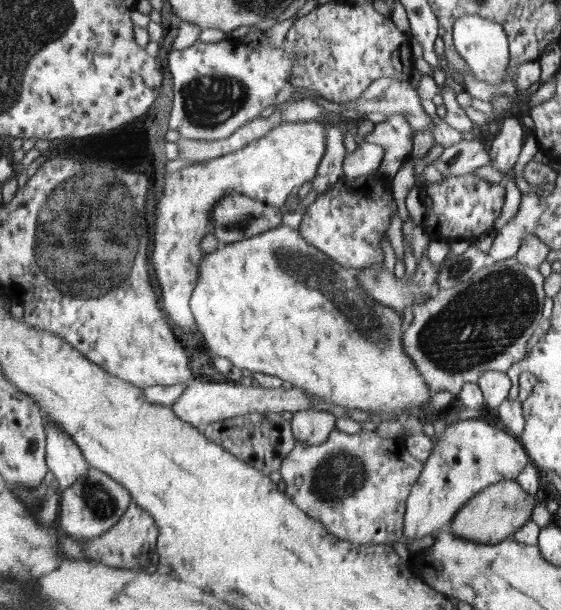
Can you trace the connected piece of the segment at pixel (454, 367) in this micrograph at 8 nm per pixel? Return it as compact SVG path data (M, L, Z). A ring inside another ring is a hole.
M516 257L490 262L469 280L458 282L453 288L438 289L426 302L412 306L414 319L403 337L406 353L426 379L431 396L447 391L457 398L464 386L477 383L487 370L507 372L511 365L526 357L528 340L542 324L545 277L539 267L523 266Z

